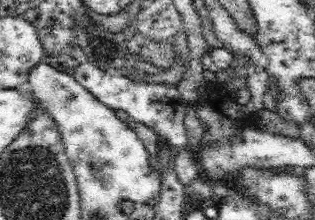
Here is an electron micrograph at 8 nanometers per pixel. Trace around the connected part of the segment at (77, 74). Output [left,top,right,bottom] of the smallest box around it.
[71,62,189,150]

